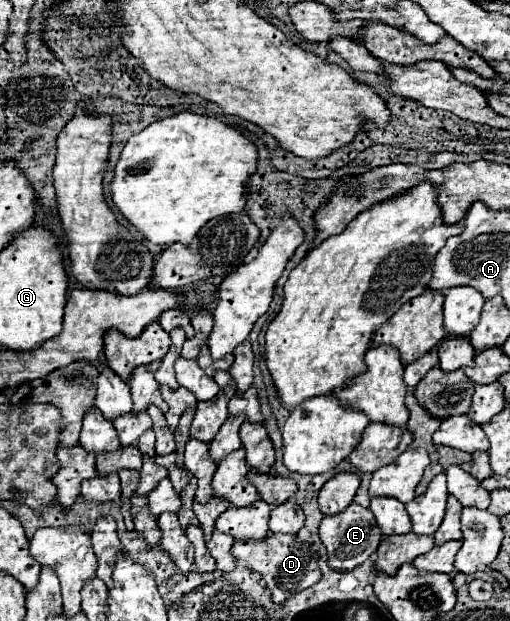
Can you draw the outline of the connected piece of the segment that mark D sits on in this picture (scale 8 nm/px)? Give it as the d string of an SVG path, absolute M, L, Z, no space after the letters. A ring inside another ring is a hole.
M272 533L264 537L262 541L234 541L232 555L242 561L248 569L262 575L266 581L266 587L272 593L274 603L284 603L290 595L312 587L320 581L320 569L316 561L316 553L312 553L310 543L304 543L298 539L298 535L284 535L284 533Z

